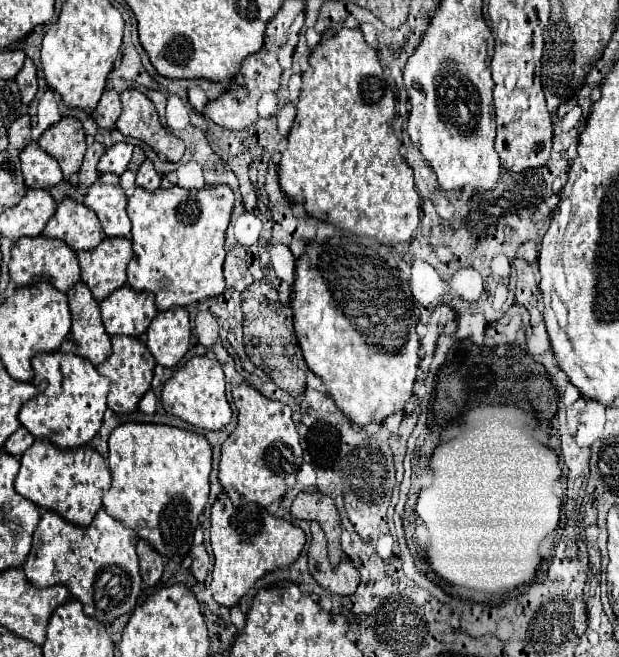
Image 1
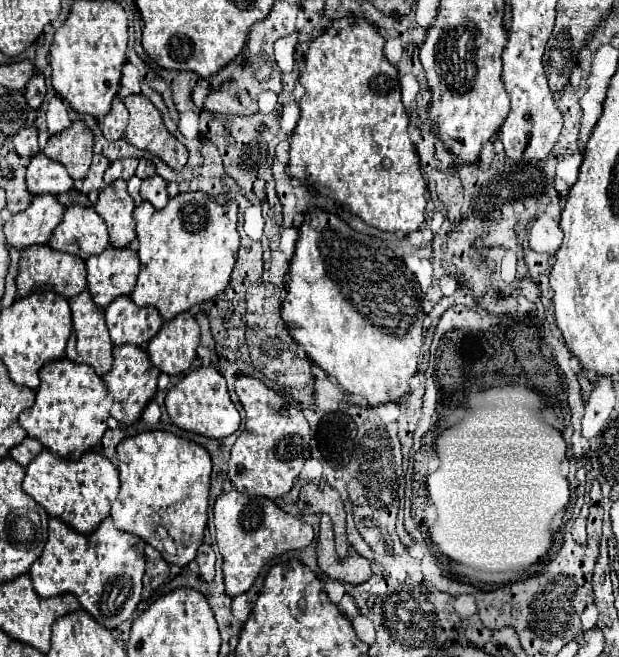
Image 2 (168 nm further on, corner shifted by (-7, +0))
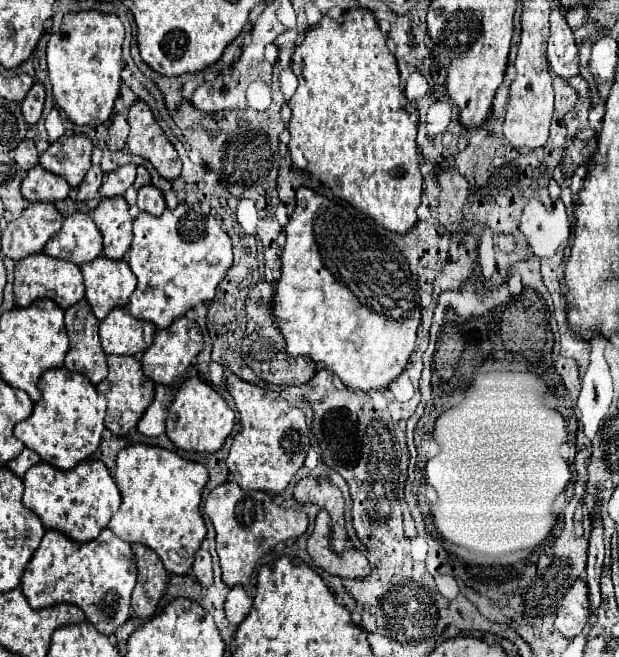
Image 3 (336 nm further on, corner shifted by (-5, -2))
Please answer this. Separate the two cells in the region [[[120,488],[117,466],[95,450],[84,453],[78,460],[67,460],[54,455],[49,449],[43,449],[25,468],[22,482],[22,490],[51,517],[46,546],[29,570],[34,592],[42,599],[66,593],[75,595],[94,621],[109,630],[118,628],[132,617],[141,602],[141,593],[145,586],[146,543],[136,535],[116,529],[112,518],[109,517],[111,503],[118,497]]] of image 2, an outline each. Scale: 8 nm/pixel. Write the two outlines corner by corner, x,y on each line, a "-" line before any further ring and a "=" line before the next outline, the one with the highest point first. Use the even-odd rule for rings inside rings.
43,449
25,468
22,490
30,495
48,516
60,519
80,534
95,531
111,514
111,503
119,495
121,481
117,466
95,450
84,453
78,460
61,459
=
108,516
95,531
80,534
60,519
49,519
47,543
29,574
34,592
42,599
70,593
105,629
116,629
125,623
141,602
145,586
145,546
136,535
120,531

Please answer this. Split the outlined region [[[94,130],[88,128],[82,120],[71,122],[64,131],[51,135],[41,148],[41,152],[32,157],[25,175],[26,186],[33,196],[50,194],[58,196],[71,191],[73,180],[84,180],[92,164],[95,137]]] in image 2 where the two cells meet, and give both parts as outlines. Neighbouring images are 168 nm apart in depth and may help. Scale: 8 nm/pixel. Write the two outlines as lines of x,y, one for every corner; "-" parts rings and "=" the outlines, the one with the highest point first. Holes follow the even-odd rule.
82,120
71,122
64,131
51,135
41,152
64,165
73,180
84,180
92,164
94,133
=
42,152
31,158
25,179
27,189
33,196
58,196
73,189
73,179
66,172
64,165
46,157

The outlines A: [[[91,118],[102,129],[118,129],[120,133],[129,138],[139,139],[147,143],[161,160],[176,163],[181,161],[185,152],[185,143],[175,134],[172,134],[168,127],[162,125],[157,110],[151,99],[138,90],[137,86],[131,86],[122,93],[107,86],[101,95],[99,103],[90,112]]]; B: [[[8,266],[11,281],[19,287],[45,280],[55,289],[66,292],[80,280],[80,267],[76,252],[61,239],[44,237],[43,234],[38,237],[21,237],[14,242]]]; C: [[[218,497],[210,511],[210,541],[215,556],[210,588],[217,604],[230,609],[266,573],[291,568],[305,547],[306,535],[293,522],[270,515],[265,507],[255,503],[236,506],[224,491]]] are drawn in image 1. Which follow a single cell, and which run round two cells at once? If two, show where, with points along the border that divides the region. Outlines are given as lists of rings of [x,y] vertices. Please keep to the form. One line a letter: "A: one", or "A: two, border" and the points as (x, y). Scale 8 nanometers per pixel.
A: two, border (120, 93), (121, 111), (114, 124), (115, 127)
B: one
C: one

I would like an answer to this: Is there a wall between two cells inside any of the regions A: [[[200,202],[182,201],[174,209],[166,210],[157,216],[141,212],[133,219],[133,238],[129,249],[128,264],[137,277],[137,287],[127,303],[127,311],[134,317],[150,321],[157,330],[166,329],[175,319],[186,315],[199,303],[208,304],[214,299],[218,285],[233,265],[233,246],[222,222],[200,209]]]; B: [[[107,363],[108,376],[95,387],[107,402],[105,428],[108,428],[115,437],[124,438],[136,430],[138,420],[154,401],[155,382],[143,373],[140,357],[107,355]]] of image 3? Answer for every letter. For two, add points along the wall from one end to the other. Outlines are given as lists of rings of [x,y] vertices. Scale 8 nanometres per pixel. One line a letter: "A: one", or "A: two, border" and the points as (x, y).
A: one
B: one

